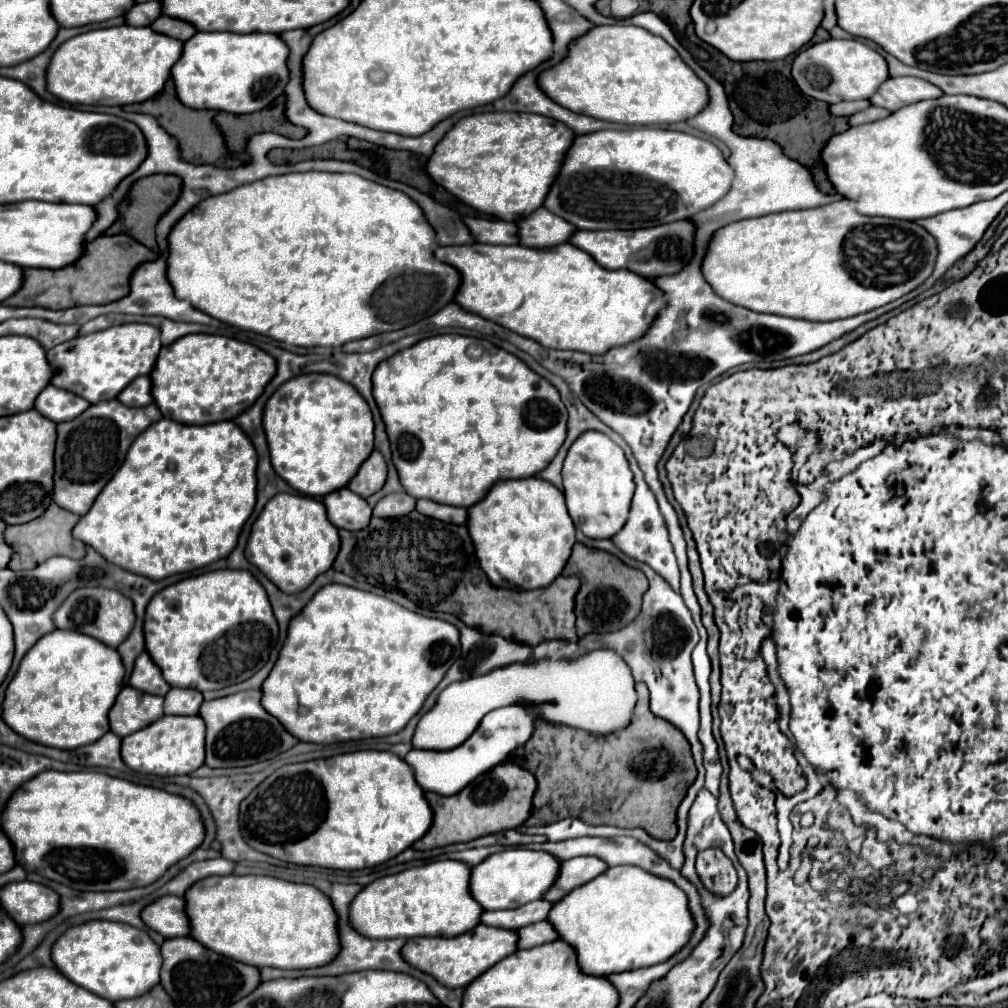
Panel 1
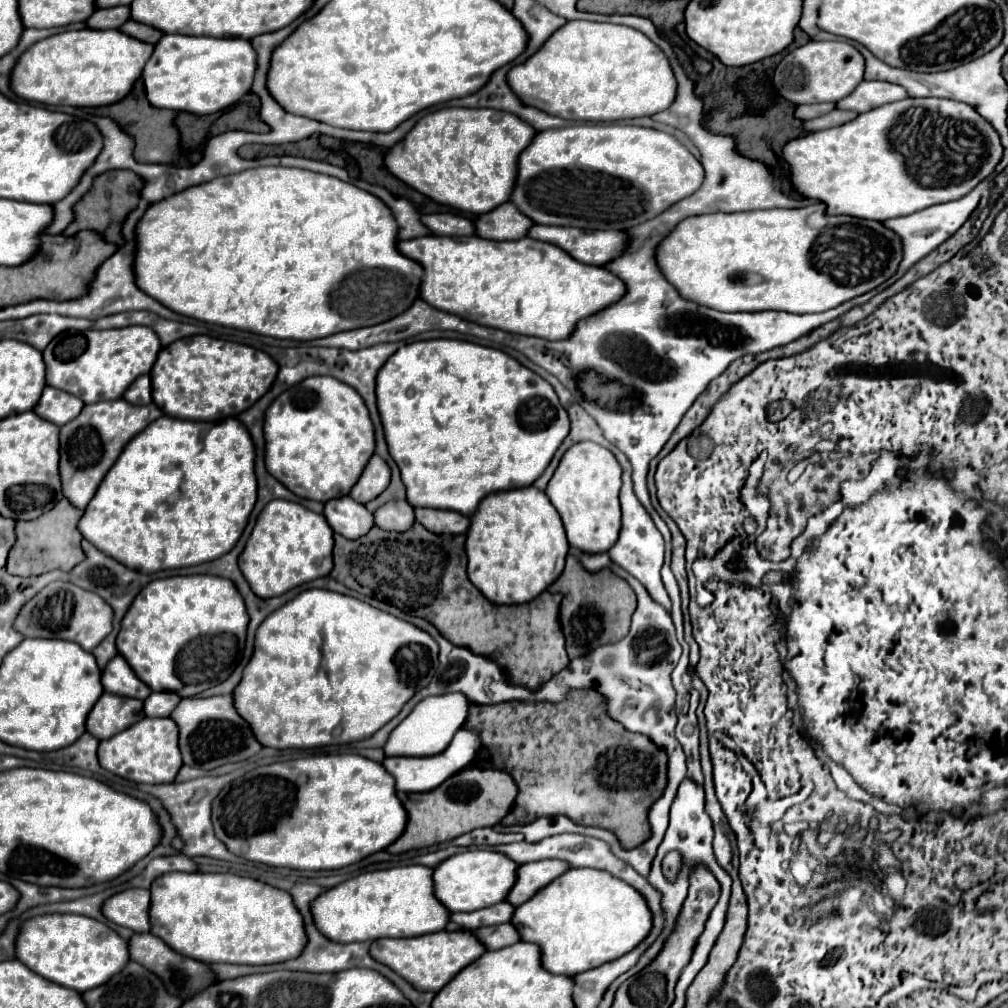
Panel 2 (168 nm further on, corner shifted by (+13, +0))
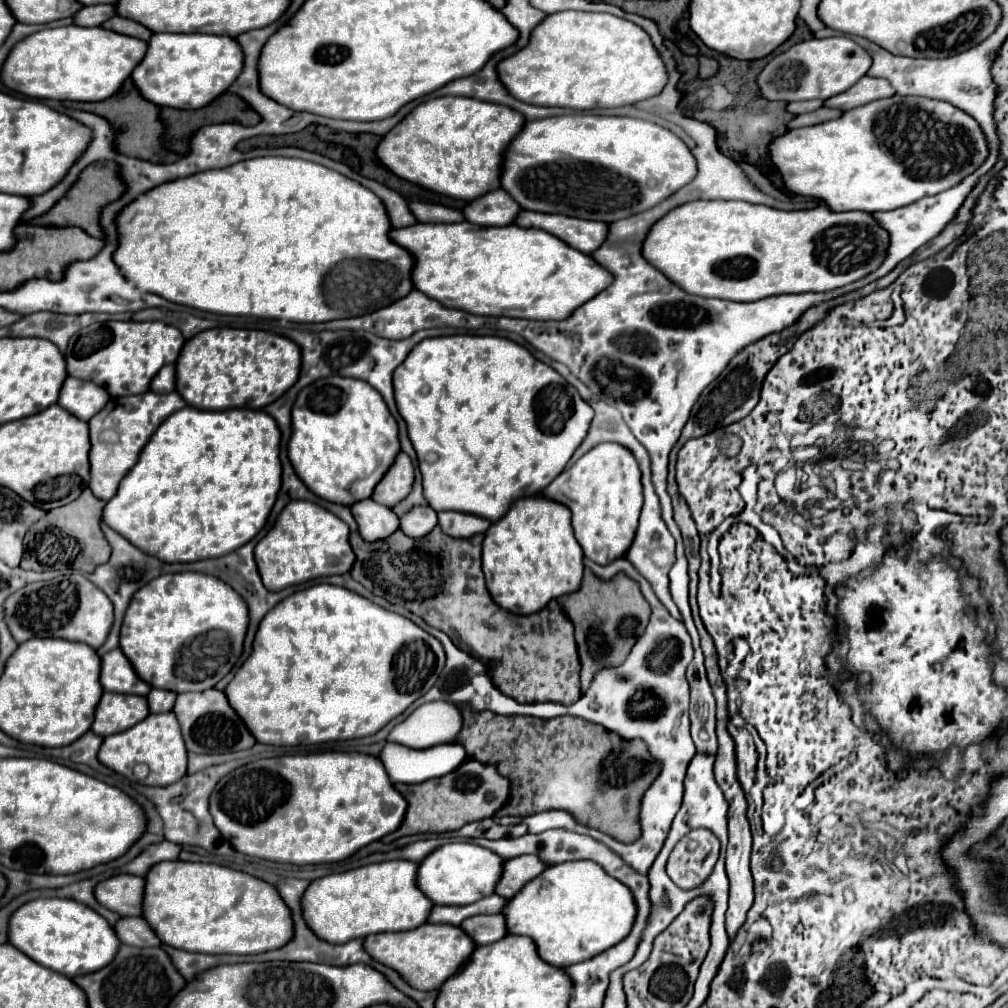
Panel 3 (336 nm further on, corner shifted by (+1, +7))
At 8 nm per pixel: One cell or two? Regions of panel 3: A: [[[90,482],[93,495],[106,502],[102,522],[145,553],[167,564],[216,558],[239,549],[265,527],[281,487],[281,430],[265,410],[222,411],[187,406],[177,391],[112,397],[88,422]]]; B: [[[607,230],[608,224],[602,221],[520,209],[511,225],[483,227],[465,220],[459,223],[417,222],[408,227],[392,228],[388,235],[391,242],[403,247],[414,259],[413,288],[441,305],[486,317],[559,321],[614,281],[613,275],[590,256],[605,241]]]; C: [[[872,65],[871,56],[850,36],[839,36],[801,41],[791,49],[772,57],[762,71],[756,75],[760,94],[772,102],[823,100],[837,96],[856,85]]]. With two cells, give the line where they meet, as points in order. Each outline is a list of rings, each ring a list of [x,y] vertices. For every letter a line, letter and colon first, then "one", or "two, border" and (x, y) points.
A: two, border (186, 406), (173, 412), (152, 433), (138, 454), (136, 463), (106, 502)
B: two, border (513, 224), (550, 232), (570, 247), (589, 255)
C: one

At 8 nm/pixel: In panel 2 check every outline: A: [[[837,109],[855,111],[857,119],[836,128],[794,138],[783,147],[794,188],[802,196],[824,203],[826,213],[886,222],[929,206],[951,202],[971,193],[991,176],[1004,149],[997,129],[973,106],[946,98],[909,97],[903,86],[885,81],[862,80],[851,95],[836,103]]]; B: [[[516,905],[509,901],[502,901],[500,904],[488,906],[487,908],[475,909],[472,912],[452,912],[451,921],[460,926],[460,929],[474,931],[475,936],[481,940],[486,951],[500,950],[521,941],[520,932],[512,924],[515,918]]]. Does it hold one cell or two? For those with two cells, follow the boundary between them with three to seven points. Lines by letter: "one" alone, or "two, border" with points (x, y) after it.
A: two, border (908, 97), (883, 104), (858, 113)
B: two, border (511, 923), (481, 926), (474, 931)

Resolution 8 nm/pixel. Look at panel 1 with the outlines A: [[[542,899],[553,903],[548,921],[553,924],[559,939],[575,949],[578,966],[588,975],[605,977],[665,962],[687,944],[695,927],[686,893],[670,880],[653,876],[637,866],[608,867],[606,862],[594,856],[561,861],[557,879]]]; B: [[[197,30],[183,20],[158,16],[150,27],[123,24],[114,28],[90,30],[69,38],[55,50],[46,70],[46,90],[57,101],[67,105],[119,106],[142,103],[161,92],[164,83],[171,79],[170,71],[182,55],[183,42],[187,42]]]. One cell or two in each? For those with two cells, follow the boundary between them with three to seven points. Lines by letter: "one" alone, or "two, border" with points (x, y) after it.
A: two, border (609, 867), (581, 885), (574, 887), (553, 903)
B: two, border (148, 27), (164, 35), (170, 35), (182, 42)

